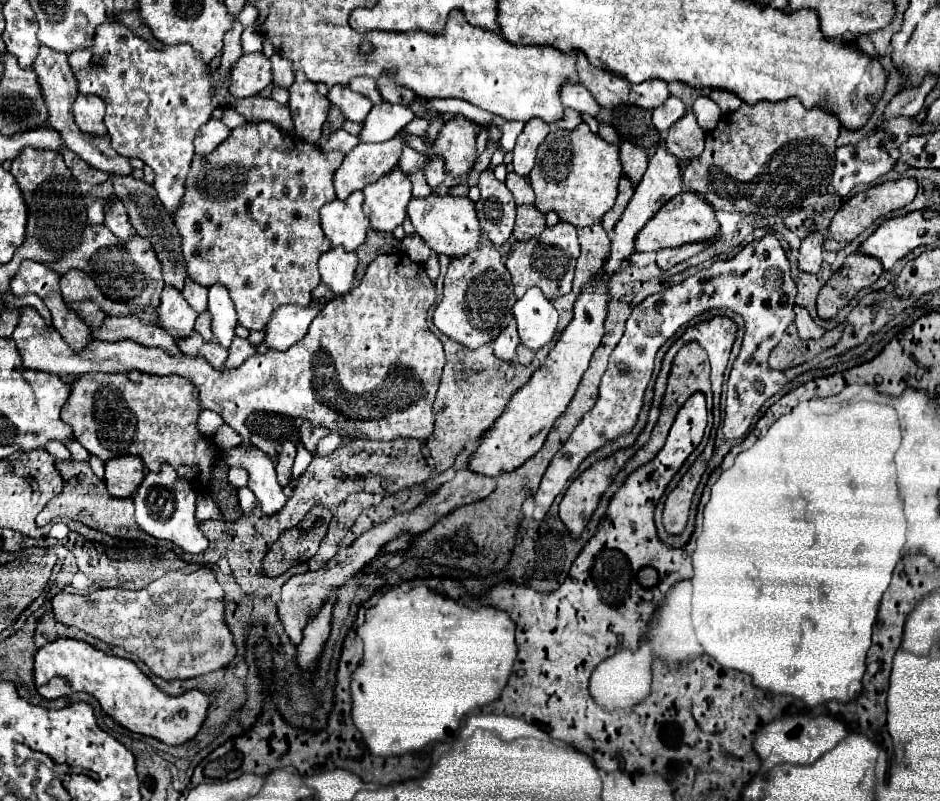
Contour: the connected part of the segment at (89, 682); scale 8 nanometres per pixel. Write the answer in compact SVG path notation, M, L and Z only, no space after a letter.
M53 640L37 650L35 654L35 686L43 698L55 700L73 692L87 692L95 696L105 714L109 714L123 728L161 740L163 744L177 746L191 740L205 716L209 698L203 692L191 690L183 696L163 694L145 674L125 658L109 656L95 650L83 640Z

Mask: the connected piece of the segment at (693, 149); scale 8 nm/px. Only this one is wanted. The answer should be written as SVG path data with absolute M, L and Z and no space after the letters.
M687 110L685 118L679 118L669 128L665 146L677 158L697 158L703 152L705 130L697 124L693 110Z

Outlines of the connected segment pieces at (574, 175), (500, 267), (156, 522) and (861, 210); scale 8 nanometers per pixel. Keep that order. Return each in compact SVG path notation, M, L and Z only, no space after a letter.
M581 122L575 130L551 128L547 138L537 150L535 168L529 174L535 190L535 206L547 214L555 210L563 222L573 226L591 226L615 204L617 184L621 178L619 146L609 144L599 134Z
M477 248L465 258L451 260L445 274L443 300L437 304L433 324L451 340L475 350L491 340L509 324L511 308L515 302L511 274L493 248Z
M165 464L159 472L147 472L141 486L133 494L135 502L135 520L137 524L151 536L159 540L167 540L177 544L181 550L189 554L201 554L207 550L209 542L199 532L199 522L195 522L195 488L185 478L173 470L173 466Z
M901 178L901 180L895 180L895 182L885 182L885 184L879 184L879 186L873 186L865 192L859 192L855 194L853 198L849 198L835 214L831 226L829 226L829 236L825 238L825 250L841 250L845 248L849 242L853 242L865 228L869 228L877 218L881 216L887 216L891 214L893 210L899 210L907 204L913 202L913 198L917 196L917 180L915 178Z

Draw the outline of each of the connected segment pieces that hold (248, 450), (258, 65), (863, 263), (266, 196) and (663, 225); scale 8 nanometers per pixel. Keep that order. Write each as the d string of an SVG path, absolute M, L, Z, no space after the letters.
M241 442L241 444L225 450L225 462L229 464L229 468L239 466L239 468L247 470L247 474L249 474L247 486L255 494L255 498L261 504L265 514L275 514L283 508L287 498L277 482L275 466L265 452L261 452L253 444Z
M263 52L245 54L237 60L237 64L231 70L229 94L237 100L243 100L247 96L259 94L269 84L271 84L271 62L263 56Z
M861 252L847 256L843 266L829 278L817 296L817 314L821 318L833 318L849 300L863 288L871 286L883 272L877 258Z
M269 122L259 126L243 124L231 130L209 156L193 156L187 194L175 216L189 278L207 288L213 282L221 282L231 294L239 324L245 328L263 330L277 306L309 306L311 290L319 284L317 260L329 250L329 240L319 224L319 208L335 200L331 178L341 162L343 152L333 150L325 154L309 142L277 130Z
M681 192L677 194L677 198L673 198L671 202L667 202L651 220L649 226L645 226L645 230L641 230L641 234L637 236L637 250L635 252L657 252L663 248L677 248L689 242L703 242L703 240L711 240L719 234L719 224L715 220L715 212L709 206L709 202L705 202L705 198L697 196L695 192Z

